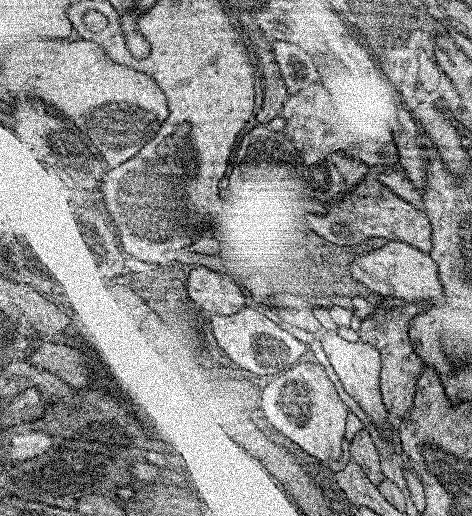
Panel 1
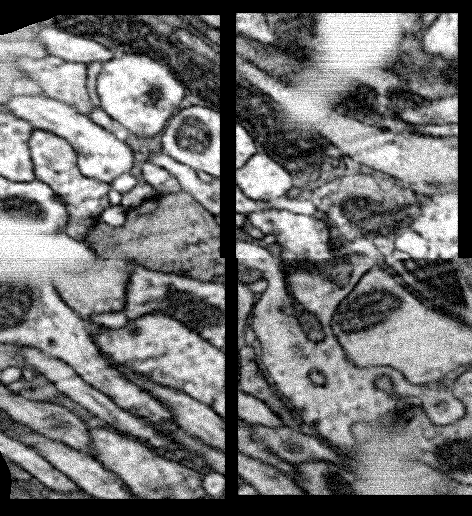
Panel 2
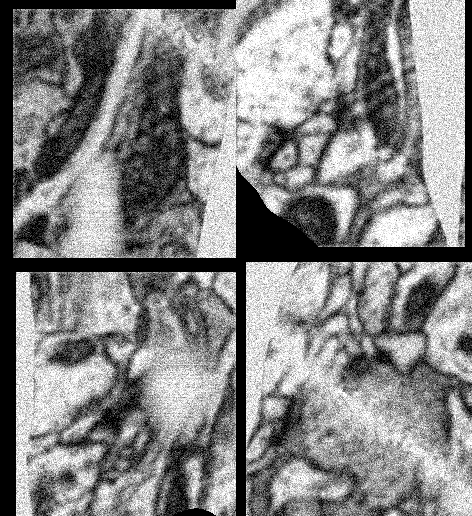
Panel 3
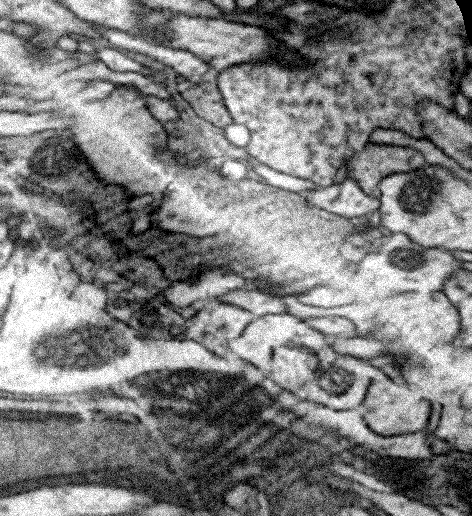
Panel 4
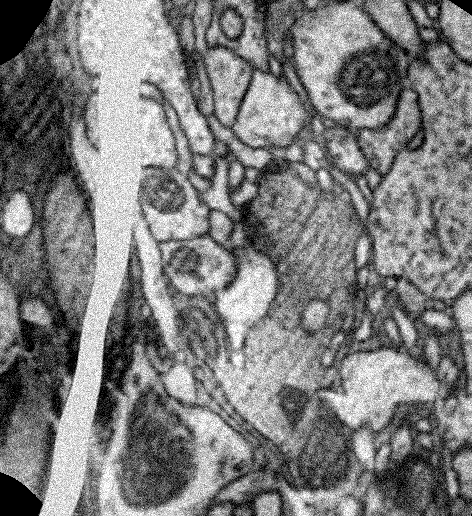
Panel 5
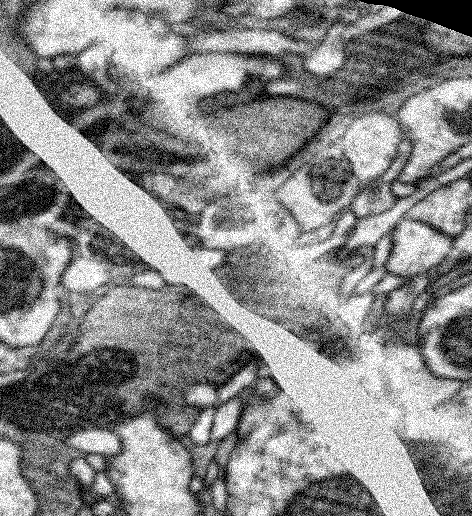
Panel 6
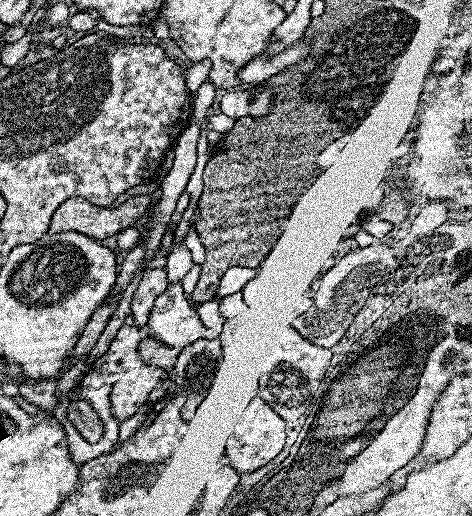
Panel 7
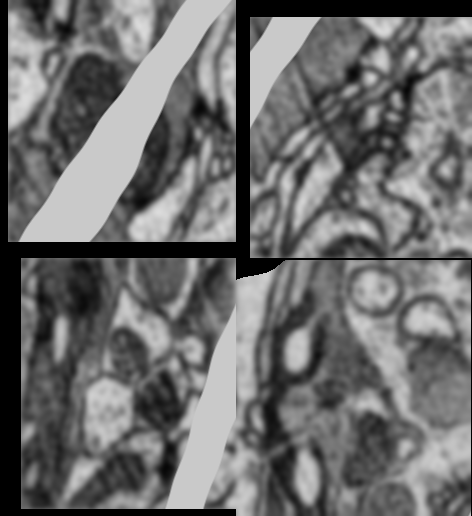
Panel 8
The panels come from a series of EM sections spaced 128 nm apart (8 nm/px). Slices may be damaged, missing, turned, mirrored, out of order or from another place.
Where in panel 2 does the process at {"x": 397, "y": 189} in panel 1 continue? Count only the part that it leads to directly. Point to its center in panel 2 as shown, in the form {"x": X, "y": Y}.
{"x": 116, "y": 321}

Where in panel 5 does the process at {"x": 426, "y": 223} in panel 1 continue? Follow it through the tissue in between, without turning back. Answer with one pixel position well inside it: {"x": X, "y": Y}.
{"x": 380, "y": 147}

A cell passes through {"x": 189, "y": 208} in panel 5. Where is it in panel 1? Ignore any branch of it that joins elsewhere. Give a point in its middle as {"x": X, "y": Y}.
{"x": 235, "y": 335}

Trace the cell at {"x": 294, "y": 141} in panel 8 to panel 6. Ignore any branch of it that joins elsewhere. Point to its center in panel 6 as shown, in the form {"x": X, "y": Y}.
{"x": 383, "y": 248}

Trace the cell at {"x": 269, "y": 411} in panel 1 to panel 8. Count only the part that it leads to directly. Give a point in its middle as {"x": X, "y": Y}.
{"x": 109, "y": 408}

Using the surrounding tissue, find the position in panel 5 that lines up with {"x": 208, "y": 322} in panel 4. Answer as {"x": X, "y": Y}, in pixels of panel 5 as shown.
{"x": 194, "y": 269}

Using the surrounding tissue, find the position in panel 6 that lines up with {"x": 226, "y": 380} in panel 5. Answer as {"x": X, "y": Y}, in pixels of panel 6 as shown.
{"x": 96, "y": 312}

